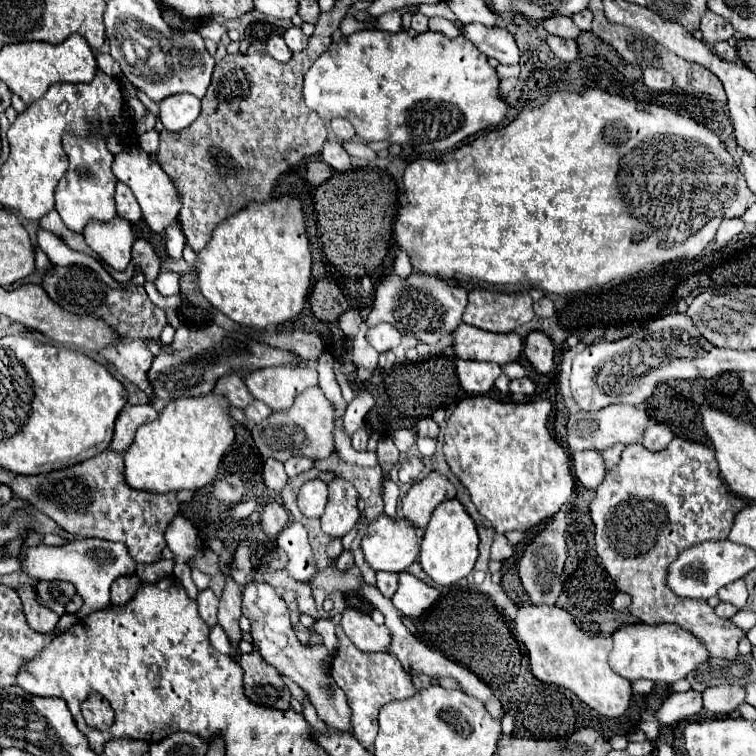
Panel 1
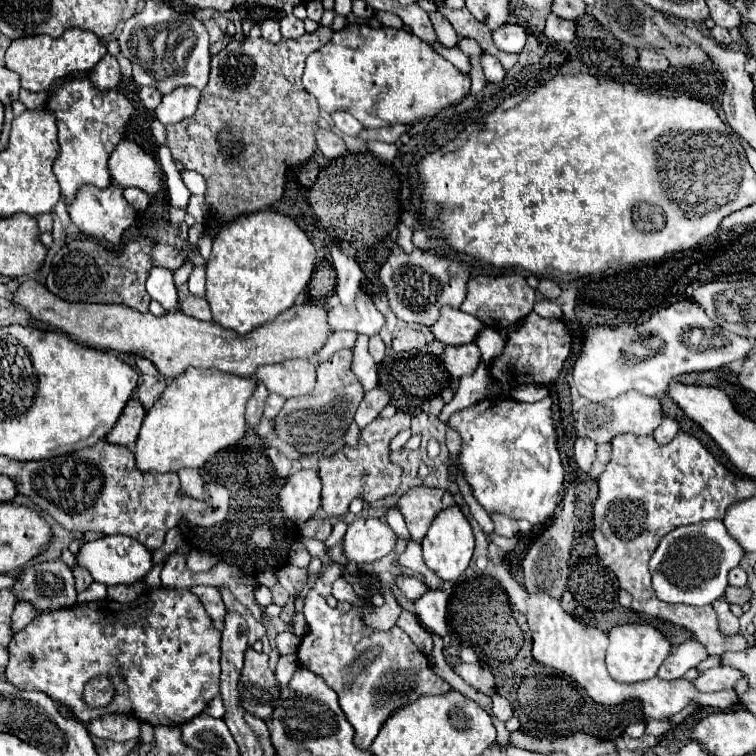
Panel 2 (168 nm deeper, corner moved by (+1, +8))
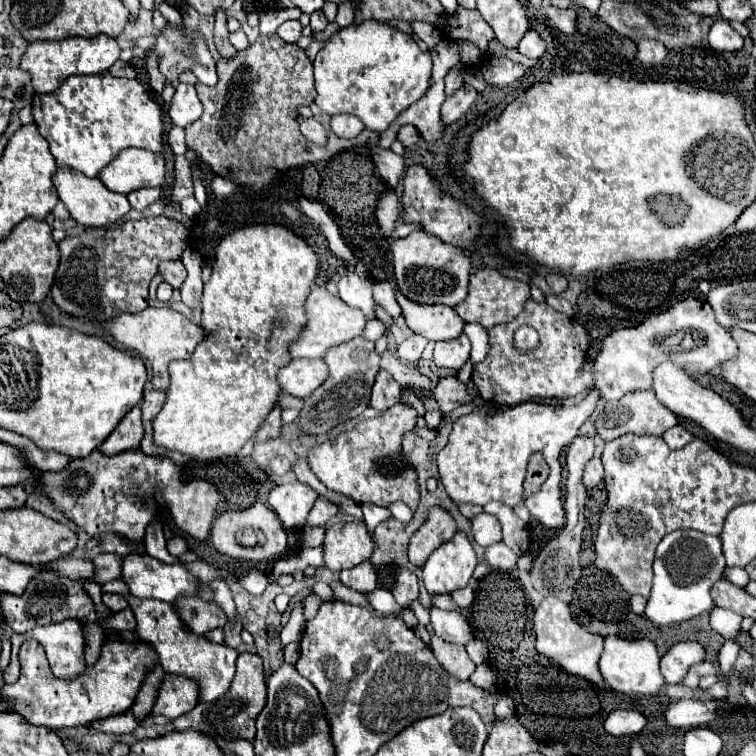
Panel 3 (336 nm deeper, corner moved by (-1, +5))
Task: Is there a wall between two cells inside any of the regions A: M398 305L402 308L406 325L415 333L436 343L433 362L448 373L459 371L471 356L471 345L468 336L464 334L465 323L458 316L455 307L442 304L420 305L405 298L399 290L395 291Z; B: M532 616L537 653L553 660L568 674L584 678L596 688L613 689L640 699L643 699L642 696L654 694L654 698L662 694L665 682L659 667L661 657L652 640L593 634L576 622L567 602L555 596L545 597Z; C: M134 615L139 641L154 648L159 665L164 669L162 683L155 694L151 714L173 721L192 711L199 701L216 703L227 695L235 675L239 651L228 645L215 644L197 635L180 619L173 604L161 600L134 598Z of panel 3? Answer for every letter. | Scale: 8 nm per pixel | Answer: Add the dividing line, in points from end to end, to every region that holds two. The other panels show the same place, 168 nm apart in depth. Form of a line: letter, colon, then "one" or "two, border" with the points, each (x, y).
A: two, border (463, 333), (453, 339), (436, 343)
B: two, border (605, 637), (601, 653), (598, 656), (597, 668), (609, 688)
C: two, border (165, 673), (171, 672), (176, 675), (189, 677), (198, 686), (199, 700)

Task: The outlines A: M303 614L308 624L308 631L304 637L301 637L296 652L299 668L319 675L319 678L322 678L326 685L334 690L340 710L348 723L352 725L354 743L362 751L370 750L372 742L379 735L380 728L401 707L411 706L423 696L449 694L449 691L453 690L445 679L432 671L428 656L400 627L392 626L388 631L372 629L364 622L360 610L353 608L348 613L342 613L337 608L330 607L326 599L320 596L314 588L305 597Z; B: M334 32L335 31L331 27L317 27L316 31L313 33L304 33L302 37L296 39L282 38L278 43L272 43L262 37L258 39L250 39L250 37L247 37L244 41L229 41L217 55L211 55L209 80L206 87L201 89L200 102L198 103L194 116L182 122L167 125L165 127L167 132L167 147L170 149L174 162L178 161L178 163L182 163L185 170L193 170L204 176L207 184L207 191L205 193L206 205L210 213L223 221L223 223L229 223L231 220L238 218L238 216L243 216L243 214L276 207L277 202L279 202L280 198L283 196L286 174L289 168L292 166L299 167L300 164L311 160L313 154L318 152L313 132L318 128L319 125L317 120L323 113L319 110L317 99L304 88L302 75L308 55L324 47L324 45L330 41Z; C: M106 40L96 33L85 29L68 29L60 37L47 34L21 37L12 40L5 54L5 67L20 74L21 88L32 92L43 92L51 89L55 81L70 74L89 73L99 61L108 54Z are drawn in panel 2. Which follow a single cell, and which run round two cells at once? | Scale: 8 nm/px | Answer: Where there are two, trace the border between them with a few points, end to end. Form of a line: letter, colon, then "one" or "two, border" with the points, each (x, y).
A: one
B: one
C: one

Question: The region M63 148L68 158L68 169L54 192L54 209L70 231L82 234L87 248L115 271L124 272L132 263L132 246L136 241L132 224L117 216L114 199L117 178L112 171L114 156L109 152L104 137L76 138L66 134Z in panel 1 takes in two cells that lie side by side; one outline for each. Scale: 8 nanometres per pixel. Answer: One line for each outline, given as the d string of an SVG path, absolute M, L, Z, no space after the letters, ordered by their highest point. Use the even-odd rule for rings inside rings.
M66 134L63 138L63 148L68 158L68 169L63 178L59 180L54 192L54 209L61 216L63 224L73 233L82 234L91 222L112 222L118 217L114 199L117 178L112 171L114 156L109 152L105 138L98 135L90 136L90 138L76 138Z
M117 217L109 223L91 222L82 232L87 248L115 271L124 272L132 263L132 246L136 241L132 224Z

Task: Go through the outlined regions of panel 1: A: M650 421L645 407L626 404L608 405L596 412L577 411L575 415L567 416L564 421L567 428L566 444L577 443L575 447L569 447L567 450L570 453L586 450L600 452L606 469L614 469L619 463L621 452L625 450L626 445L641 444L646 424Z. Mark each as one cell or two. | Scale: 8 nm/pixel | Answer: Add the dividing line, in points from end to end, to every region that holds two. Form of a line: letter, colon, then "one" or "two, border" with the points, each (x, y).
A: two, border (625, 445), (621, 442), (614, 442), (599, 451)

